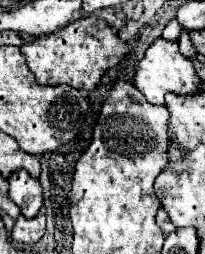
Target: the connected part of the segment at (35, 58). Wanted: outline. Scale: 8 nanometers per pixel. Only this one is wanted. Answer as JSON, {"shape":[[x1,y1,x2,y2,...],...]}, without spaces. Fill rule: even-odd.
{"shape":[[85,16,71,22,63,28,63,32,53,32,23,44,21,52,25,54,27,66,39,84,69,84,77,90,93,90,103,72,117,66,129,48,105,20]]}

